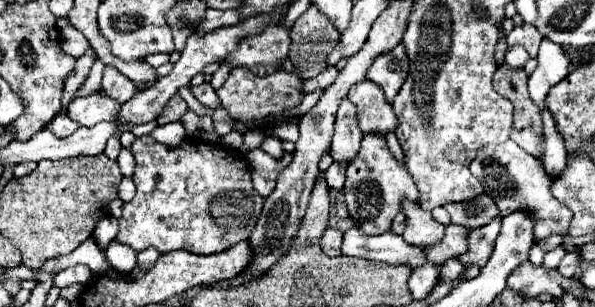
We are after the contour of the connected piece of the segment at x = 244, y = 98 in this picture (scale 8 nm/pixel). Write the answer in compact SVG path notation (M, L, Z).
M236 68L224 82L224 86L218 90L218 96L222 100L222 108L226 108L232 116L232 120L238 120L242 124L258 124L272 122L276 116L280 116L286 110L292 110L300 106L304 92L302 92L302 78L296 72L286 72L284 68L276 70L268 76L256 76L246 68Z

